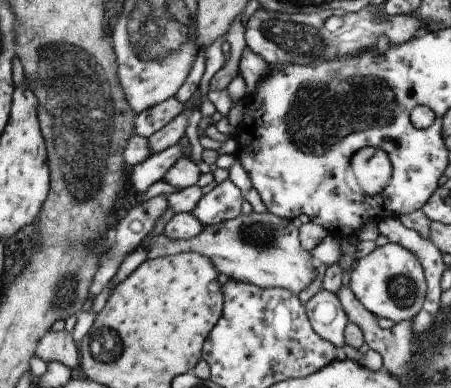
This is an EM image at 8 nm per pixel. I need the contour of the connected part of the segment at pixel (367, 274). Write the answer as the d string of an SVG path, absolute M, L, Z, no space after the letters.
M394 243L376 247L368 255L355 259L349 287L359 303L377 318L390 322L412 320L421 311L427 291L425 276L414 254Z

